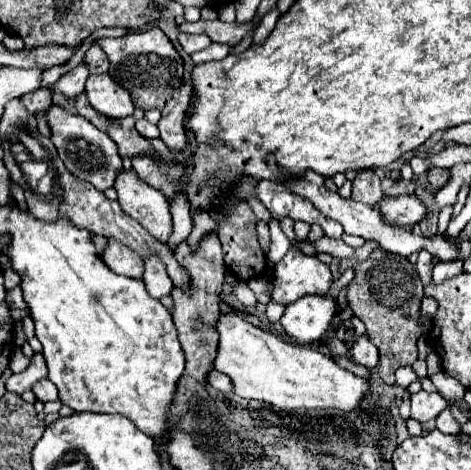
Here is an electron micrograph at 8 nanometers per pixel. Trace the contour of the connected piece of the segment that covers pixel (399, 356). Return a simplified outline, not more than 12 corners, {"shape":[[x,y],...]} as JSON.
{"shape":[[377,249],[347,301],[379,349],[379,377],[417,361],[423,283]]}

